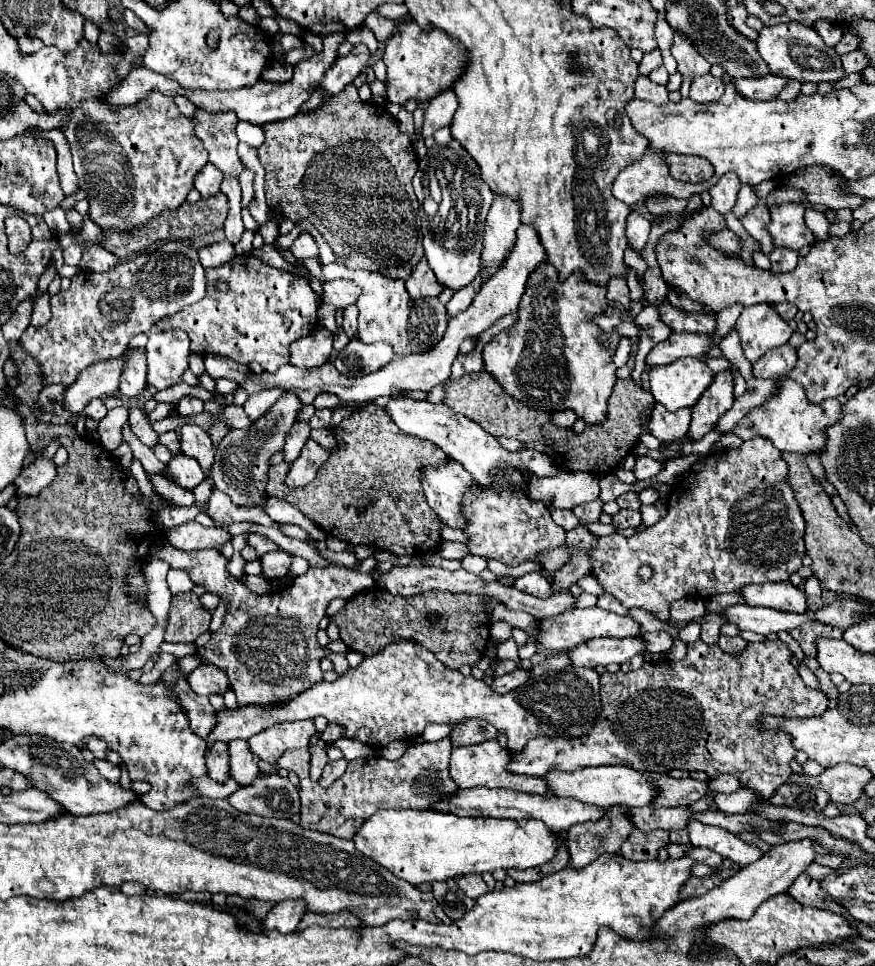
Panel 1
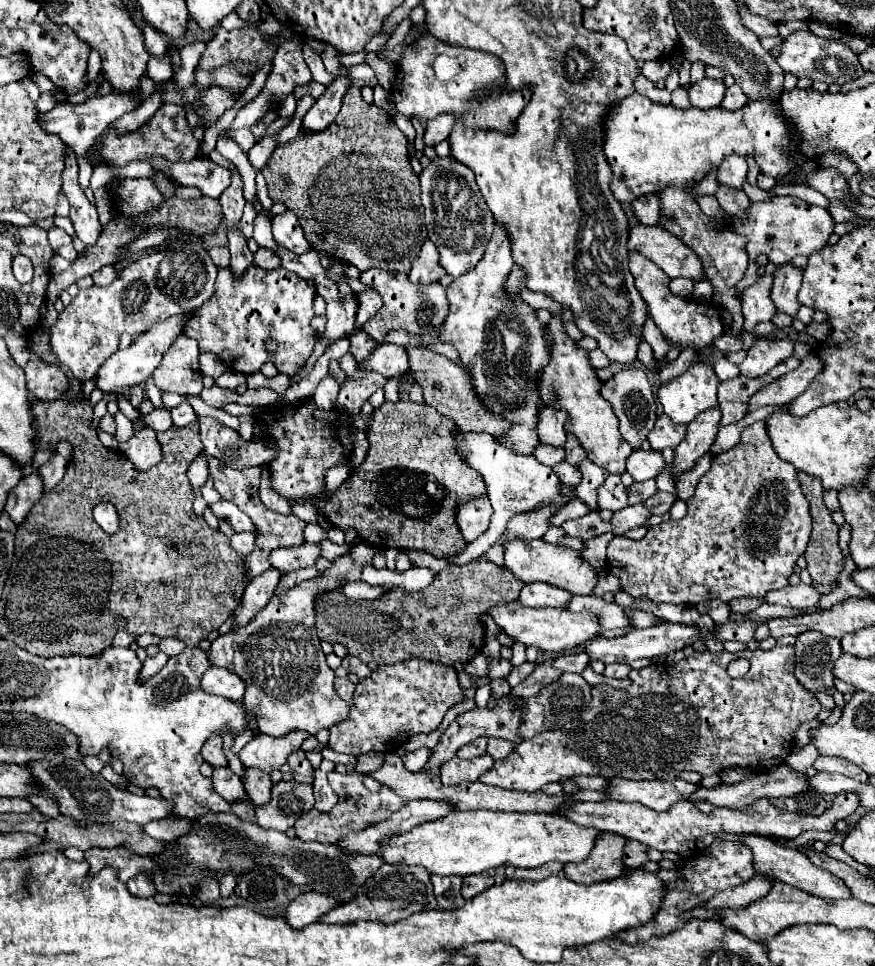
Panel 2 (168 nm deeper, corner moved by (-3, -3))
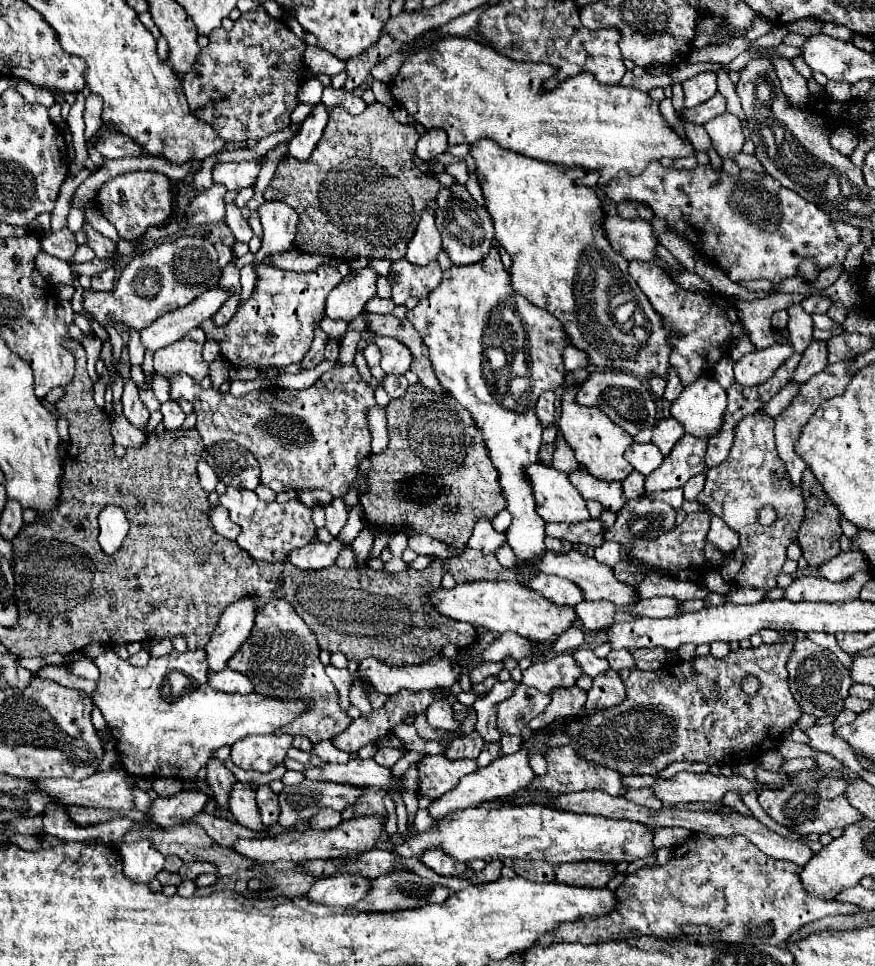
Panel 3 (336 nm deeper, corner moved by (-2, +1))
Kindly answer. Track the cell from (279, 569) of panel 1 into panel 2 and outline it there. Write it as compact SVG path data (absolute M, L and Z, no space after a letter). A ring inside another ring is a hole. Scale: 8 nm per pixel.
M268 568L264 574L256 576L256 578L246 586L244 596L242 596L242 602L240 602L240 606L236 608L236 624L234 624L234 628L248 624L248 620L254 618L254 614L256 614L258 610L262 610L264 604L268 604L268 600L272 598L274 588L278 586L280 578L282 578L282 572L280 572L280 570Z

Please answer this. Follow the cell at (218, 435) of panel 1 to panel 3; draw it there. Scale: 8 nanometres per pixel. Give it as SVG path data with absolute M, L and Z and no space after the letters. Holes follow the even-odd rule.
M219 442L209 450L207 464L225 486L255 490L259 486L259 462L235 442Z

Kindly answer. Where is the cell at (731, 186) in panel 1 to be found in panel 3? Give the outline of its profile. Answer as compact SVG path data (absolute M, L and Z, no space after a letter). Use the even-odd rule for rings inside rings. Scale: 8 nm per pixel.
M723 112L723 114L719 114L719 118L705 122L703 128L707 130L719 156L733 158L737 152L741 152L745 136L741 130L741 118L739 116L735 116L731 112Z

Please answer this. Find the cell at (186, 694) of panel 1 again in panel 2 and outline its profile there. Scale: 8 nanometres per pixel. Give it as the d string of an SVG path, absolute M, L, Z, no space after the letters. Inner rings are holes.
M212 734L212 738L208 738L208 742L202 746L202 756L214 768L228 764L226 756L224 756L224 750L222 750L222 736L220 734Z

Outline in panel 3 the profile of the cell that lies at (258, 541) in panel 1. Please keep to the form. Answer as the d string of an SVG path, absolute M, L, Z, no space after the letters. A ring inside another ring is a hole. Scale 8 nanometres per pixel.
M337 538L331 540L329 544L323 544L323 542L307 544L301 550L293 550L289 554L289 562L293 566L299 566L301 570L321 570L335 564L341 548L345 548L345 544Z

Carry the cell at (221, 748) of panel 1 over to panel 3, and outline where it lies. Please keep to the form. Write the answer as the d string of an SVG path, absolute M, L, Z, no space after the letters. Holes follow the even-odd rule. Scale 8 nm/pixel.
M237 782L233 792L231 792L229 806L231 806L233 818L241 826L245 826L245 828L249 828L253 832L265 832L265 826L263 826L263 822L259 818L259 808L257 808L257 802L255 802L255 792L251 790L251 786Z

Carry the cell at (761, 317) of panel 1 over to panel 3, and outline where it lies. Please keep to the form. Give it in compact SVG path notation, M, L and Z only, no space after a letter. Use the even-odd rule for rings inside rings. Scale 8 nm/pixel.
M773 344L771 348L755 350L735 362L735 382L741 386L763 384L791 354L793 348L789 344Z

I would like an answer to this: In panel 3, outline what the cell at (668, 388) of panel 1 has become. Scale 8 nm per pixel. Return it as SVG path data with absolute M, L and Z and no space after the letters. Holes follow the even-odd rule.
M701 376L689 384L671 404L671 416L679 420L687 434L711 438L723 426L727 394L711 376Z

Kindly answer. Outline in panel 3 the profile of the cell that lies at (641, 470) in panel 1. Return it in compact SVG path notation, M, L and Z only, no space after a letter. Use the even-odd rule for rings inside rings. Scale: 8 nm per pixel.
M633 442L633 444L625 450L625 460L627 460L637 472L641 472L643 476L649 476L655 468L661 466L663 454L661 454L661 450L659 450L653 442L647 442L647 444L637 444L637 442Z

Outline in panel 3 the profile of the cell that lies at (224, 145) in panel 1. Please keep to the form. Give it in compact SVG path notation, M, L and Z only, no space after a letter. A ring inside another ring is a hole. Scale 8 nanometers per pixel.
M235 202L227 204L227 216L225 216L227 226L231 228L231 232L235 234L235 238L239 242L249 242L253 238L253 230L247 224L247 220L241 216L241 210L235 206Z

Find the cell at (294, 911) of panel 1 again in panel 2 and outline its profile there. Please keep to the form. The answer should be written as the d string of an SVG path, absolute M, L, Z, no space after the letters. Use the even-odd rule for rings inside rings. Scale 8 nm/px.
M306 892L300 894L290 902L290 906L284 908L284 918L292 928L304 928L316 920L320 920L326 912L338 906L338 900L318 894L318 892Z

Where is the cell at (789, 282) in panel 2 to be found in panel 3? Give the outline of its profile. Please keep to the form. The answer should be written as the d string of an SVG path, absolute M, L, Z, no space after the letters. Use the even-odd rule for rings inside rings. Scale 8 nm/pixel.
M797 304L797 306L789 306L789 336L791 336L791 346L795 352L803 354L803 350L811 344L813 340L813 320L811 316Z

